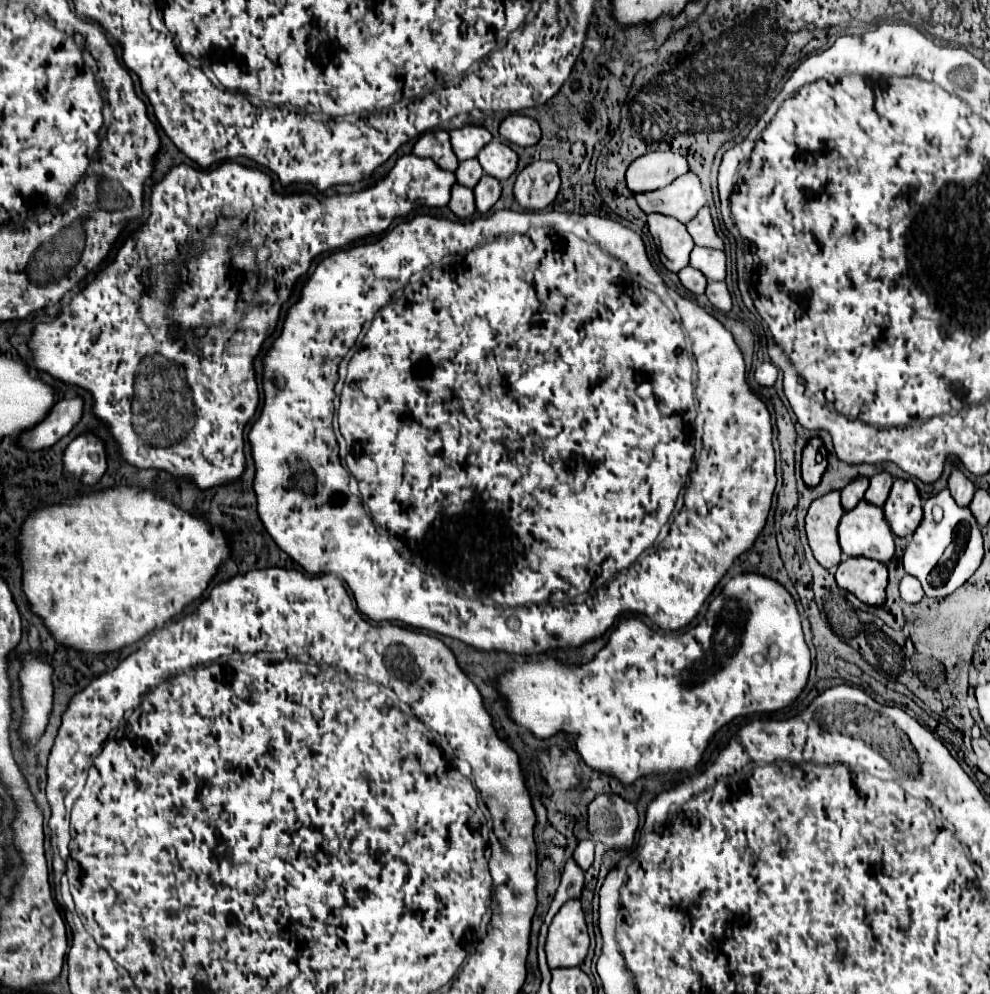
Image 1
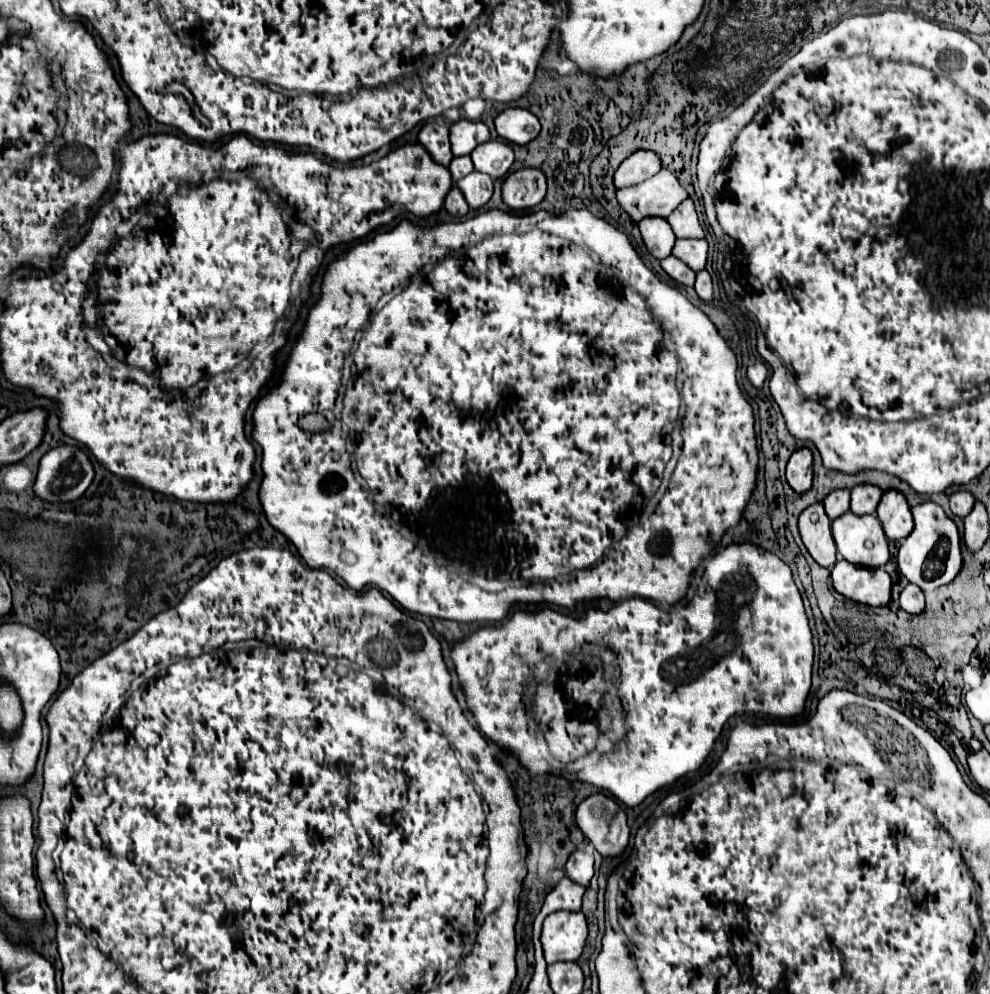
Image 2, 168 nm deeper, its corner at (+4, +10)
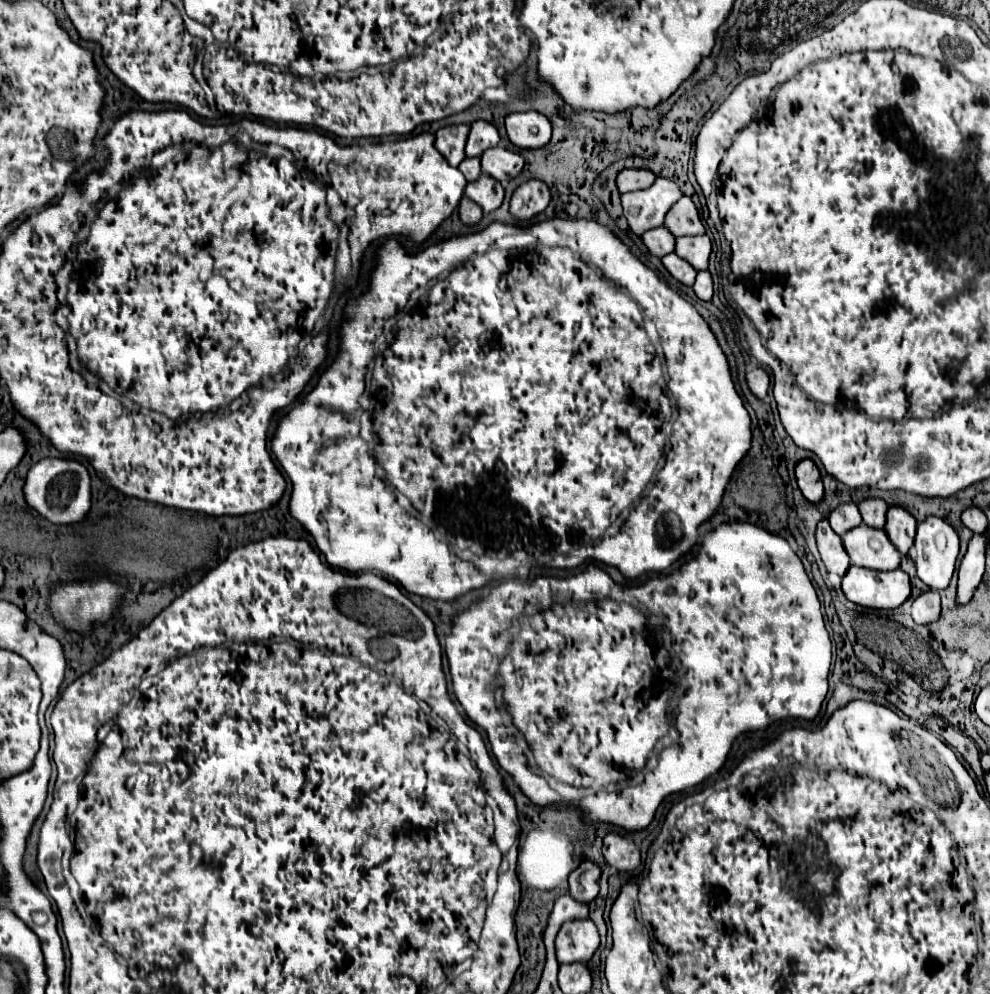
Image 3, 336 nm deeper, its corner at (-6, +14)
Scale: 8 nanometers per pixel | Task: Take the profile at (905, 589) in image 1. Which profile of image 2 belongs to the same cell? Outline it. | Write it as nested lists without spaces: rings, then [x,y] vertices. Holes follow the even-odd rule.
[[[907,584],[907,588],[901,592],[901,608],[909,614],[921,614],[925,610],[925,596],[921,588]]]

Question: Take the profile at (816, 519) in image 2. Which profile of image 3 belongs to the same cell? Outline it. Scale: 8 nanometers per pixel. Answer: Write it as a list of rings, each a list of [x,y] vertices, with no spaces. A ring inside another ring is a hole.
[[[823,518],[819,524],[817,524],[817,548],[819,548],[819,554],[823,558],[823,564],[827,568],[827,572],[835,572],[839,576],[843,576],[849,568],[849,556],[843,548],[843,542],[841,542],[841,536],[833,532],[833,528],[829,526],[829,520]]]

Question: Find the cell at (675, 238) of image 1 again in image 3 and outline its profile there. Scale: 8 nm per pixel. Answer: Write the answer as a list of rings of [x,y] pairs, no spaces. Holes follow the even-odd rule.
[[[663,226],[647,230],[641,238],[643,238],[645,246],[649,248],[649,252],[657,258],[671,254],[673,248],[675,248],[675,236],[671,236],[671,232],[667,232],[667,228],[663,228]]]

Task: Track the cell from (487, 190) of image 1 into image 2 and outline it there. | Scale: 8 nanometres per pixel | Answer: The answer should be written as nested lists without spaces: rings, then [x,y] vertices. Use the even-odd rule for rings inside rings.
[[[471,172],[463,180],[457,180],[455,186],[463,192],[469,208],[473,210],[479,210],[481,206],[485,206],[493,196],[493,180],[479,172]]]

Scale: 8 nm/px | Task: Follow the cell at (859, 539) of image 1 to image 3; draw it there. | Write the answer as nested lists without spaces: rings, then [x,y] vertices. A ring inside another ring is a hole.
[[[861,524],[851,532],[845,532],[843,546],[851,558],[851,564],[871,570],[897,570],[901,562],[899,550],[891,544],[885,530],[873,530]]]

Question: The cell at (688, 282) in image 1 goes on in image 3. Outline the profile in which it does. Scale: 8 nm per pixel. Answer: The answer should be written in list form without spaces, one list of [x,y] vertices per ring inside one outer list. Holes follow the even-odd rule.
[[[675,252],[663,256],[663,264],[665,268],[671,272],[673,278],[677,278],[679,282],[687,284],[687,286],[693,286],[695,282],[695,276],[697,276],[697,270],[691,268],[691,264],[687,264],[683,258],[679,258]]]

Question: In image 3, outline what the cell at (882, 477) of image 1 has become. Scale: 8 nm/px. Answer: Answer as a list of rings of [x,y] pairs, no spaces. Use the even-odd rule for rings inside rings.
[[[865,498],[859,502],[859,512],[863,516],[863,522],[873,528],[883,528],[885,526],[885,512],[887,512],[887,502],[881,498]]]

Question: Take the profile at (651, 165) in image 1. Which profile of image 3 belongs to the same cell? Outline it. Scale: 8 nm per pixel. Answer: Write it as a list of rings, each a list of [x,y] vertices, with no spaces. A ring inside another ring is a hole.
[[[625,168],[617,176],[619,192],[633,192],[633,190],[645,190],[655,182],[657,174],[647,168]]]

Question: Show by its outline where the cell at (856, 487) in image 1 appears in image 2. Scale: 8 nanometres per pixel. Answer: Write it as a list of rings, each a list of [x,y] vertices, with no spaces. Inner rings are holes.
[[[849,490],[831,492],[831,494],[823,500],[823,508],[825,508],[825,514],[827,514],[831,520],[847,514],[847,512],[849,512]]]

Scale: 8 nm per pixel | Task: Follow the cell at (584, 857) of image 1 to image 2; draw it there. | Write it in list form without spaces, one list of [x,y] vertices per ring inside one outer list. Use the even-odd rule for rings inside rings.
[[[577,850],[571,854],[571,858],[567,860],[565,866],[565,876],[577,884],[581,884],[583,888],[589,886],[591,878],[593,878],[593,856]]]

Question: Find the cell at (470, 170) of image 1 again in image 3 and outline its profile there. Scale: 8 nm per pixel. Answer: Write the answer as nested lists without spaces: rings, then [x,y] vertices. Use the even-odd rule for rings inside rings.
[[[465,158],[461,164],[459,164],[459,170],[463,172],[463,176],[471,182],[471,180],[477,180],[479,174],[481,174],[481,162],[479,158]]]

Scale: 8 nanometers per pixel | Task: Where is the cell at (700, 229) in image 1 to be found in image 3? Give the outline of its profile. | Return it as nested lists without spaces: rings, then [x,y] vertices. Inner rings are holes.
[[[683,196],[667,214],[665,226],[675,234],[675,236],[697,236],[705,234],[705,228],[701,224],[697,206],[689,196]]]

